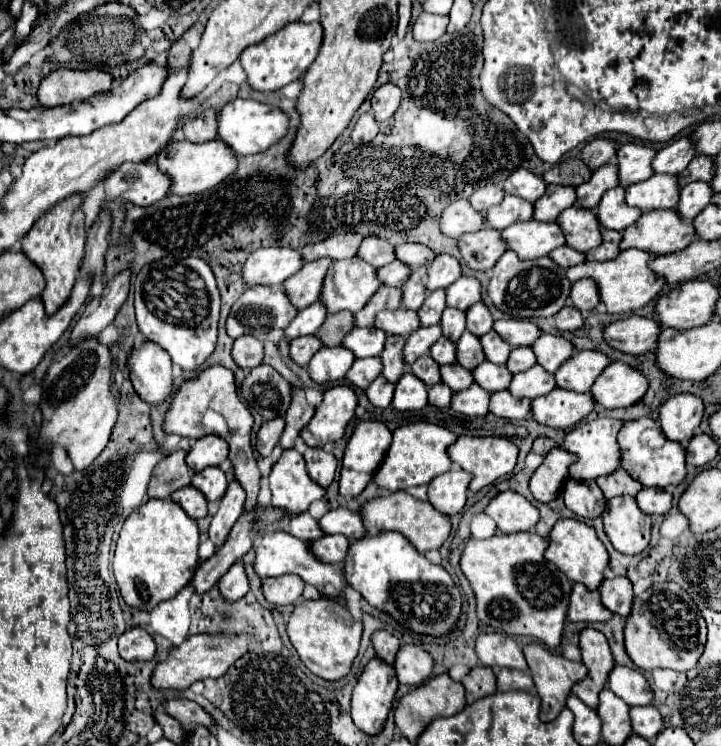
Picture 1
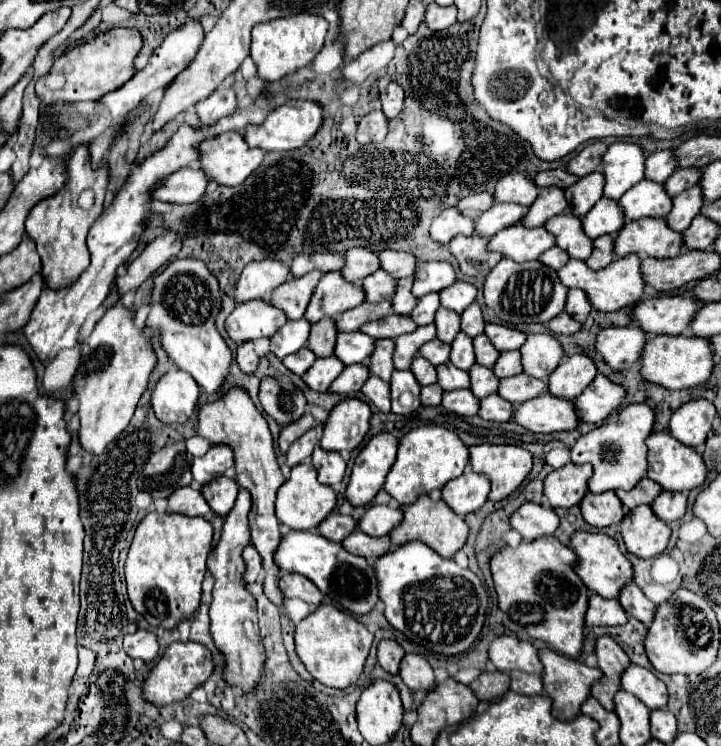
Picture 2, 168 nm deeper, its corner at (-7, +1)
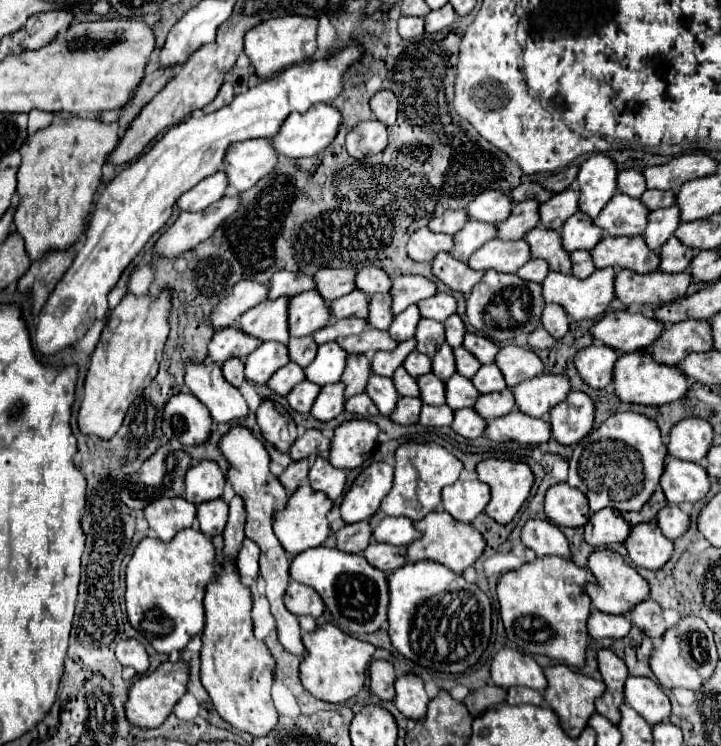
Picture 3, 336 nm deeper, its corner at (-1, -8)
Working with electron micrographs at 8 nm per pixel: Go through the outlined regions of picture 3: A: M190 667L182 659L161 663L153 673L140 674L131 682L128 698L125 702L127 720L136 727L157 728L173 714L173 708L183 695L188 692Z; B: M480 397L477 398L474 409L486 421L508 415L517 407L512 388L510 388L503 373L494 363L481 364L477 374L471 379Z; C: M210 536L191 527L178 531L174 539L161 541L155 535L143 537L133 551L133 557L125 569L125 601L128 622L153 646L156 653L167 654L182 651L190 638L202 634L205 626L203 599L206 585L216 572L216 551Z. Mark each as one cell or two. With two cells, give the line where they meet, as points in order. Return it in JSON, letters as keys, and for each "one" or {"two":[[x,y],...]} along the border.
{"A":"one","B":{"two":[[508,386],[501,390],[480,394]]},"C":"one"}

